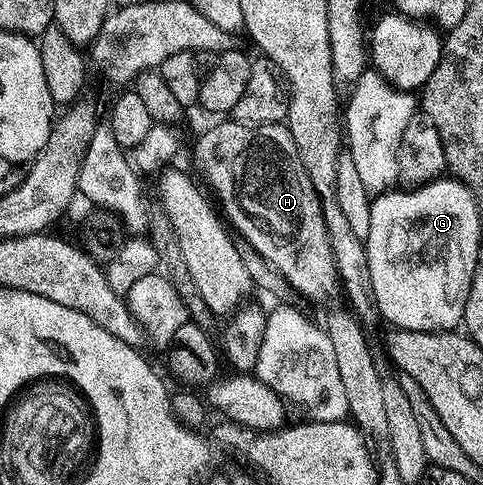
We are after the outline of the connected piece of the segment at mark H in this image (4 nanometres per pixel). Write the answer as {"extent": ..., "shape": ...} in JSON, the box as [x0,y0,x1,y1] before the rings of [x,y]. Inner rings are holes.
{"extent":[198,119,336,297],"shape":[[[222,119],[219,125],[214,125],[211,129],[206,129],[202,133],[202,138],[198,141],[198,161],[202,164],[202,169],[206,172],[206,177],[210,180],[212,188],[218,192],[218,197],[226,205],[231,205],[234,209],[239,209],[242,213],[247,213],[254,221],[259,221],[262,225],[267,225],[276,236],[282,237],[282,241],[257,241],[253,242],[255,251],[261,257],[265,257],[275,270],[278,269],[286,276],[287,281],[295,285],[300,292],[306,297],[318,297],[321,293],[326,293],[330,289],[330,284],[335,284],[336,274],[334,272],[334,256],[332,255],[332,247],[328,243],[328,235],[326,234],[326,224],[324,223],[324,215],[322,214],[322,199],[318,196],[316,190],[312,187],[312,179],[308,175],[308,171],[304,171],[304,163],[300,159],[300,155],[296,151],[296,143],[292,139],[290,130],[285,124],[276,125],[241,125],[240,122],[233,119]]]}

